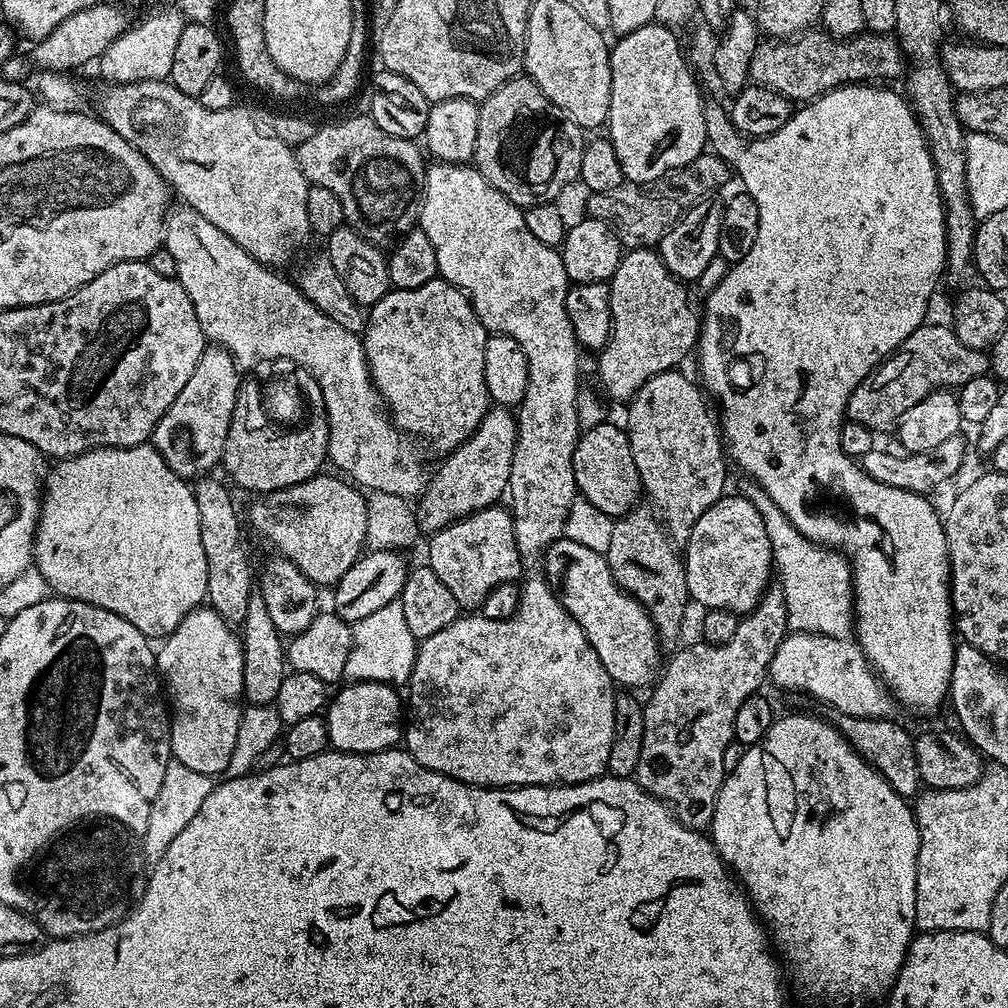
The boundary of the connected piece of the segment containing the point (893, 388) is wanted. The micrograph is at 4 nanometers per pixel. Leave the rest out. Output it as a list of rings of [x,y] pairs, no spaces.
[[[925,322],[856,387],[854,394],[850,394],[846,416],[872,429],[873,433],[881,434],[887,428],[895,429],[902,414],[906,414],[910,406],[918,406],[931,392],[959,389],[960,385],[970,382],[970,378],[986,376],[989,372],[987,351],[966,346],[947,323]]]

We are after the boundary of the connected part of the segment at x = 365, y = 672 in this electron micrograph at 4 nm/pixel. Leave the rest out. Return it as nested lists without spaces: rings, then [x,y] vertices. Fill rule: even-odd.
[[[400,600],[387,603],[381,609],[359,620],[352,627],[352,646],[346,660],[345,677],[352,682],[378,681],[394,686],[405,685],[412,677],[418,641],[406,623]]]

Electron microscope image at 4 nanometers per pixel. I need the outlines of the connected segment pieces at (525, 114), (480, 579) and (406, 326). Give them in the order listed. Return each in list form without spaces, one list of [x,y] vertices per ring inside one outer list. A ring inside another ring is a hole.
[[[526,74],[513,76],[511,80],[507,80],[498,90],[494,90],[479,105],[480,113],[478,114],[478,140],[474,146],[474,166],[481,172],[490,182],[490,186],[494,186],[502,193],[510,202],[514,202],[521,210],[534,206],[535,204],[547,204],[557,199],[556,195],[567,186],[573,179],[574,181],[580,175],[580,167],[582,166],[582,154],[584,153],[584,145],[586,143],[585,129],[579,128],[565,112],[558,110],[558,106],[554,106],[554,102],[550,102],[550,98],[546,98],[546,94],[542,94],[542,90],[535,82]]]
[[[493,506],[471,512],[469,516],[431,533],[428,544],[427,567],[442,578],[442,582],[454,594],[461,610],[479,609],[480,603],[502,582],[519,581],[522,576],[520,551],[514,538],[512,513],[507,507]]]
[[[437,278],[426,282],[426,286],[390,290],[378,303],[371,305],[362,333],[368,372],[372,375],[373,386],[379,390],[381,398],[384,399],[393,424],[400,429],[401,433],[411,434],[413,437],[421,436],[422,439],[429,440],[440,451],[440,454],[453,452],[459,444],[464,440],[469,440],[474,435],[477,426],[482,422],[482,418],[490,407],[488,391],[486,390],[486,374],[484,373],[484,355],[489,335],[490,333],[484,329],[482,322],[474,314],[472,302],[466,293],[461,288],[453,286],[448,280]]]

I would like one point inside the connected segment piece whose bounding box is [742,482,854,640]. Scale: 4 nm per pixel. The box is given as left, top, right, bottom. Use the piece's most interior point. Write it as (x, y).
(817, 582)

